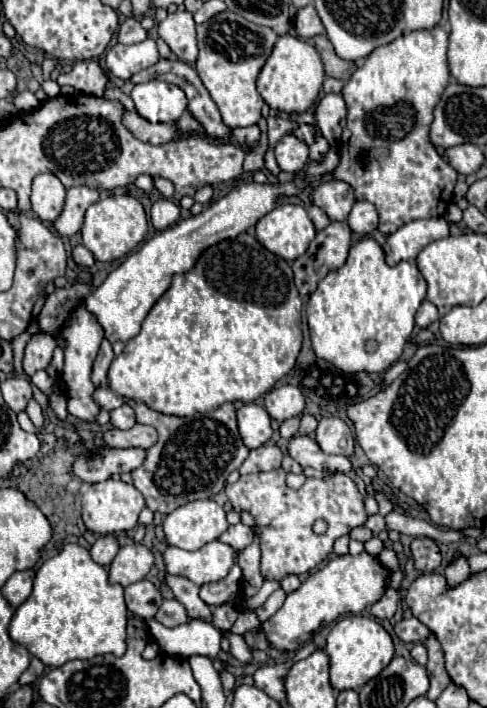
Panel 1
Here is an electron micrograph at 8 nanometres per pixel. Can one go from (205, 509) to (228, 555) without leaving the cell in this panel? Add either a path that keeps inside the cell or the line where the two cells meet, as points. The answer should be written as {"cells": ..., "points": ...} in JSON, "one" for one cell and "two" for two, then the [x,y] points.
{"cells":"two","points":[[168,546],[175,546],[179,547],[179,549],[193,552],[201,549],[203,545],[219,539]]}

